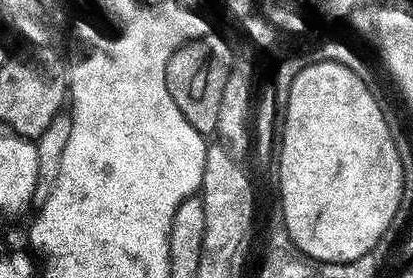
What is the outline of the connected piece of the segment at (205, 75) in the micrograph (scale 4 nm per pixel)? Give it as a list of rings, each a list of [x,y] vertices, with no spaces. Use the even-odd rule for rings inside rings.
[[[214,32],[189,42],[179,48],[167,64],[167,88],[171,92],[171,100],[179,104],[179,112],[183,112],[186,120],[206,136],[216,135],[219,104],[223,104],[227,80],[235,73],[231,42],[220,38],[219,34]]]

